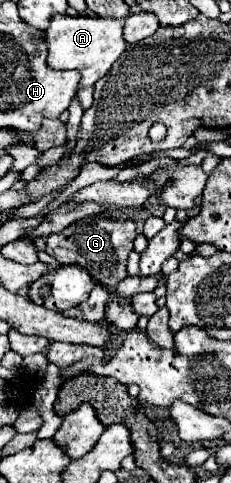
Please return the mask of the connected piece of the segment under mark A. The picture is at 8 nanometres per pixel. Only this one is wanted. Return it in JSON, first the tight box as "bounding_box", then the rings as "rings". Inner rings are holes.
{"bounding_box":[46,16,126,86],"rings":[[[54,16],[46,28],[48,42],[48,66],[50,68],[76,68],[82,74],[80,86],[92,86],[96,80],[106,76],[118,56],[126,50],[124,20],[98,18],[98,16]]]}

